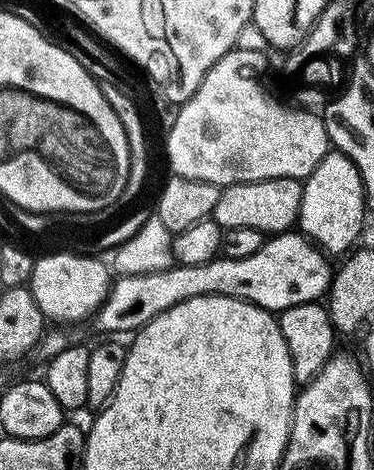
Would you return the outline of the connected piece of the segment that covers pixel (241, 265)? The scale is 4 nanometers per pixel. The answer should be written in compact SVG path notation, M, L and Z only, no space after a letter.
M275 233L264 242L253 257L225 259L216 257L199 267L179 265L179 275L167 275L163 283L155 279L159 287L159 303L163 299L177 299L180 302L192 295L228 295L244 299L261 309L278 313L293 305L314 303L328 294L333 278L328 256L301 233Z

